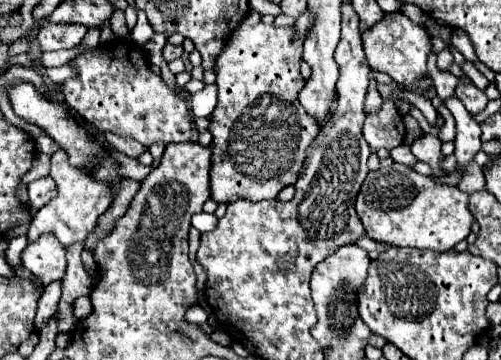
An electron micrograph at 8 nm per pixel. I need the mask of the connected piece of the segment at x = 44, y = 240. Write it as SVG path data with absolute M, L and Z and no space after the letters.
M43 234L23 250L21 262L43 282L43 286L49 286L65 274L65 248L53 234Z

